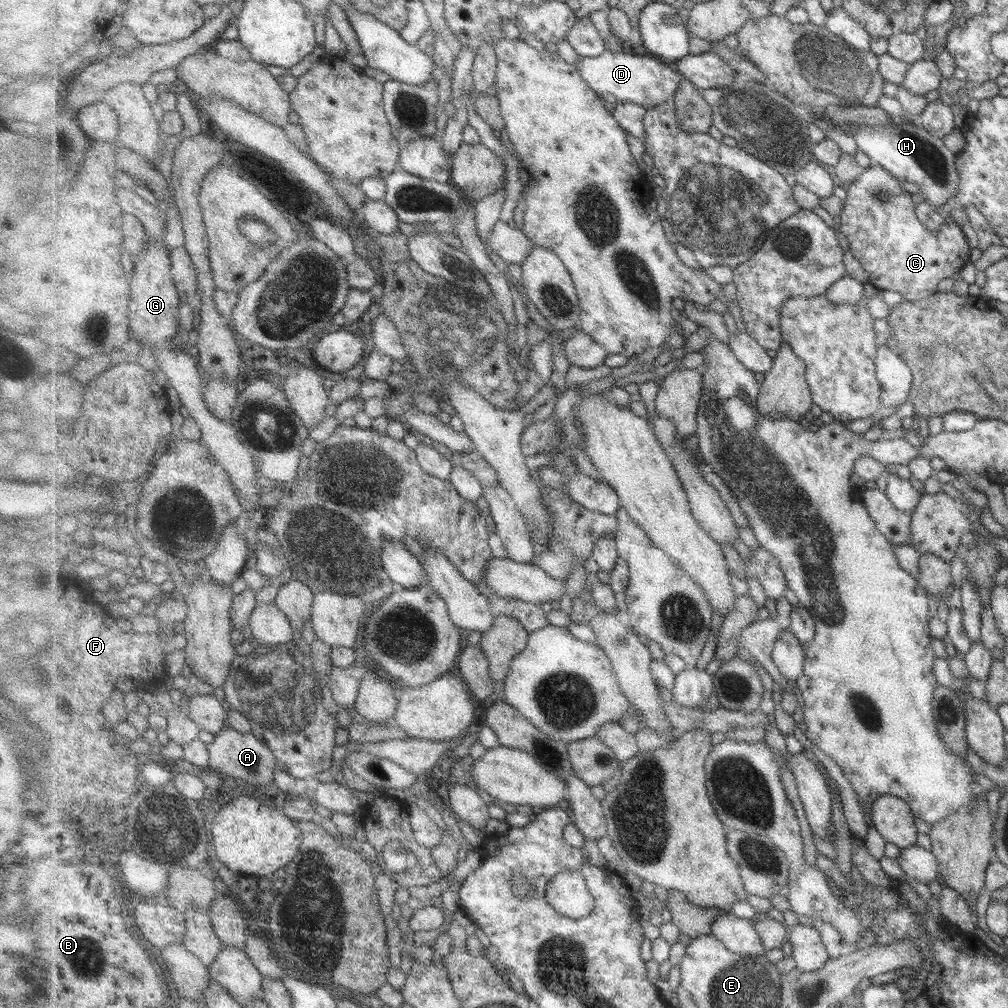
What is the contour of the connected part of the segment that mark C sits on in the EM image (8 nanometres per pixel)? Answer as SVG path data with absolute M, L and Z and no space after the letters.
M873 164L864 170L861 176L846 189L847 195L840 216L840 230L850 242L850 252L868 274L869 282L879 290L898 292L903 300L916 302L937 293L941 280L949 278L953 272L963 266L967 260L970 245L966 236L951 220L939 230L929 230L919 220L916 213L917 204L911 193L903 190L903 181L897 180L886 168Z

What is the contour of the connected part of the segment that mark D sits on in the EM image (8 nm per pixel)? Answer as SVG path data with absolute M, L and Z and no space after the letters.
M633 46L619 53L613 53L607 49L596 57L579 57L576 67L596 93L602 96L611 94L618 101L631 101L642 104L648 109L673 99L682 79L682 75L674 65Z

